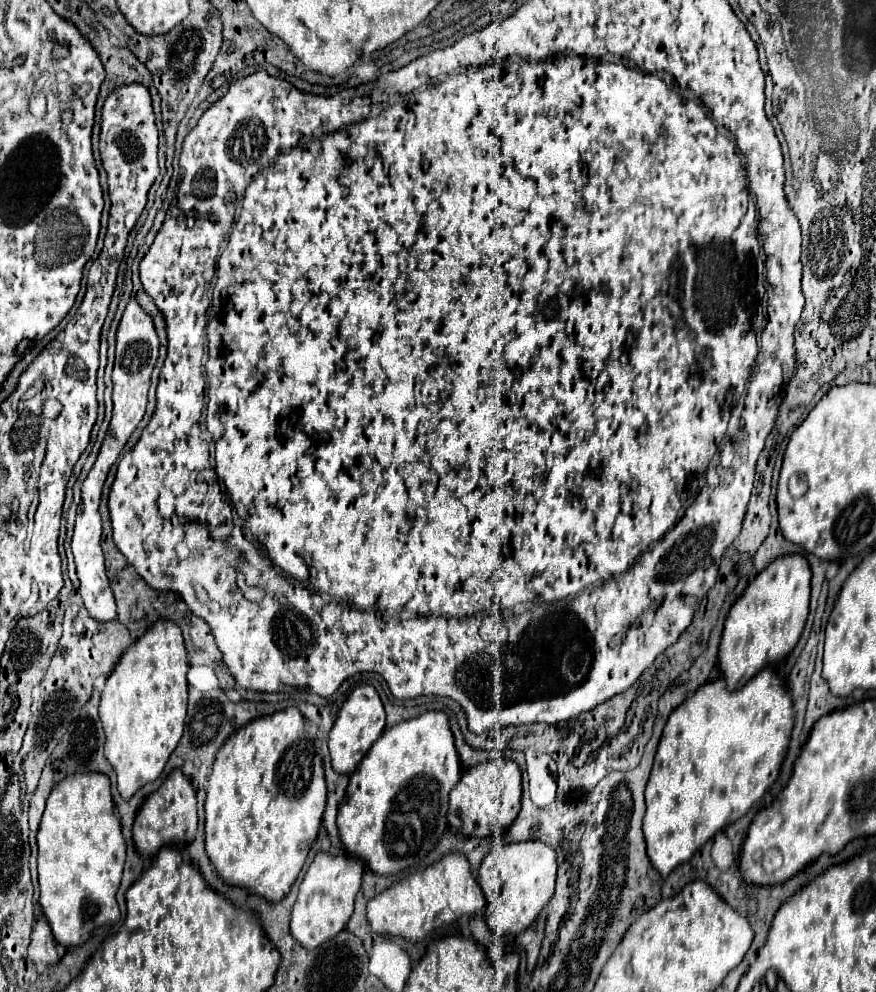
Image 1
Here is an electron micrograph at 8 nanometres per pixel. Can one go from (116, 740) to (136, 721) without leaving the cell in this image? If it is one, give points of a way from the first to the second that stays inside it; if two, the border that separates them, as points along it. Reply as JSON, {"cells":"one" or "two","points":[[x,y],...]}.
{"cells":"one","points":[[123,738]]}

